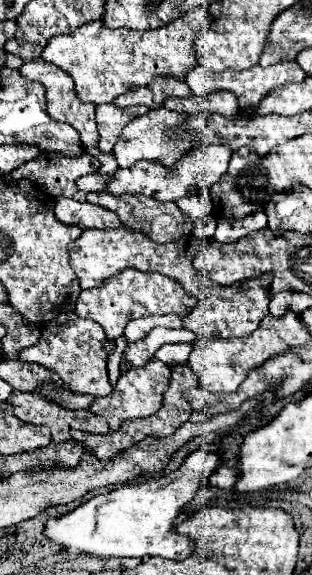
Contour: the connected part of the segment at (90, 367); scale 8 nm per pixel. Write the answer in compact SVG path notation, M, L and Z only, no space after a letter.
M74 311L62 313L56 319L52 319L40 335L40 341L24 351L20 351L20 361L38 363L54 373L60 375L60 379L74 391L82 395L94 395L94 397L108 397L112 393L112 385L108 381L106 371L106 357L114 351L114 343L106 339L104 331L96 321L80 319Z

